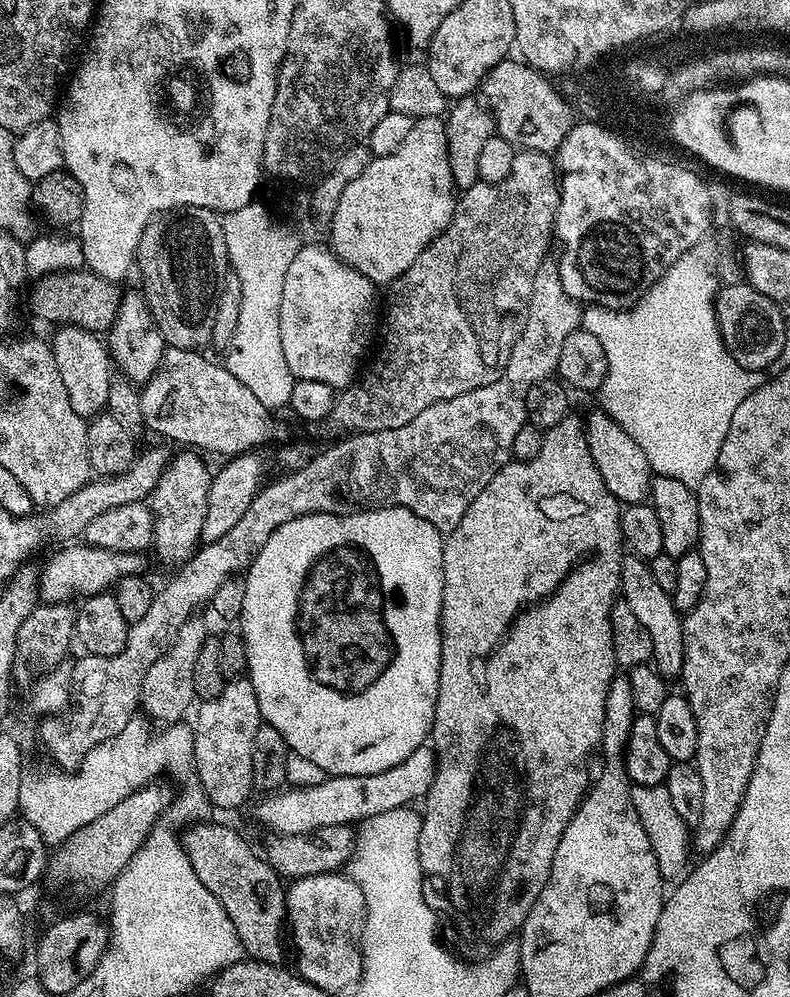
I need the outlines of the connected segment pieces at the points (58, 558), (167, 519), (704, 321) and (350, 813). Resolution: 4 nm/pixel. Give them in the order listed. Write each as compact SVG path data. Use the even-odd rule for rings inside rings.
M72 542L61 547L40 569L40 599L49 604L72 602L75 596L107 593L122 578L139 576L145 571L145 557L138 552L115 552L105 548L91 548L83 542Z
M180 450L169 459L158 486L154 486L150 507L154 518L152 548L164 564L179 566L188 563L196 553L202 534L202 522L206 522L206 498L210 498L213 473L204 465L205 457L196 450Z
M708 242L698 243L689 252L682 254L682 258L678 258L678 262L671 264L664 271L664 277L655 286L648 289L632 307L617 310L588 306L582 312L583 328L590 334L594 334L594 338L598 338L598 342L602 342L602 350L606 350L608 377L604 379L604 385L598 393L599 407L610 418L614 418L614 422L618 426L622 426L622 430L626 430L626 434L630 434L630 438L634 438L634 442L638 442L638 447L646 453L646 462L650 462L655 475L669 476L690 486L693 490L699 489L702 481L716 468L718 450L722 450L722 442L726 438L726 430L730 430L730 418L734 418L734 410L738 410L738 406L742 406L742 402L746 402L749 394L758 390L766 379L763 371L755 372L749 368L738 366L738 362L734 362L734 358L722 342L722 334L718 330L716 321L716 294L722 287L720 278L716 274L717 255L717 249L712 249Z
M425 746L414 750L410 758L402 758L398 766L390 766L390 770L382 770L378 774L365 776L334 776L322 782L322 786L310 788L293 788L268 794L256 808L256 816L268 828L273 828L273 833L282 836L302 836L321 828L322 826L338 826L339 824L355 825L362 820L369 820L374 814L386 814L386 810L398 810L415 805L430 790L430 782L434 782L436 773L436 754L431 747Z

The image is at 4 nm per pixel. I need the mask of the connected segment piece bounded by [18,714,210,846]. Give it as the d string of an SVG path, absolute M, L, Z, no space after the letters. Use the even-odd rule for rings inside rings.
M137 714L130 722L126 722L126 730L122 730L122 734L94 746L94 750L90 750L90 754L86 754L86 758L80 763L79 768L72 771L40 772L37 776L25 775L20 782L19 815L30 826L34 826L34 830L38 830L38 834L42 834L45 844L58 846L63 840L70 838L70 834L74 834L74 830L86 826L86 822L94 822L94 818L98 818L98 814L106 814L106 810L118 806L118 802L130 798L130 794L134 794L139 788L144 788L157 778L163 777L160 776L163 772L169 772L173 776L173 778L171 777L173 781L181 780L184 785L175 793L172 806L166 813L167 819L192 820L188 822L203 821L207 817L204 815L210 812L210 805L208 795L202 790L200 779L196 776L196 769L192 763L194 754L192 730L193 725L188 722L169 724L157 730L143 715Z

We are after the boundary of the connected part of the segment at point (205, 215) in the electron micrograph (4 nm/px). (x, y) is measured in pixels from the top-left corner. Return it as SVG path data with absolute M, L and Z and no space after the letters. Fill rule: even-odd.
M202 206L157 216L142 230L135 267L138 272L140 268L139 287L165 345L203 349L212 339L216 298L230 271L221 217Z

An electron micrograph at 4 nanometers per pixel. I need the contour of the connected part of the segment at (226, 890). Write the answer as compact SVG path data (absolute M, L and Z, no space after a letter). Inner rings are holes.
M197 823L182 836L194 874L198 874L202 886L218 898L230 922L234 922L234 930L238 930L245 953L253 960L280 964L280 947L286 944L288 919L285 881L268 865L267 859L261 853L259 856L234 829L224 824L208 823Z

